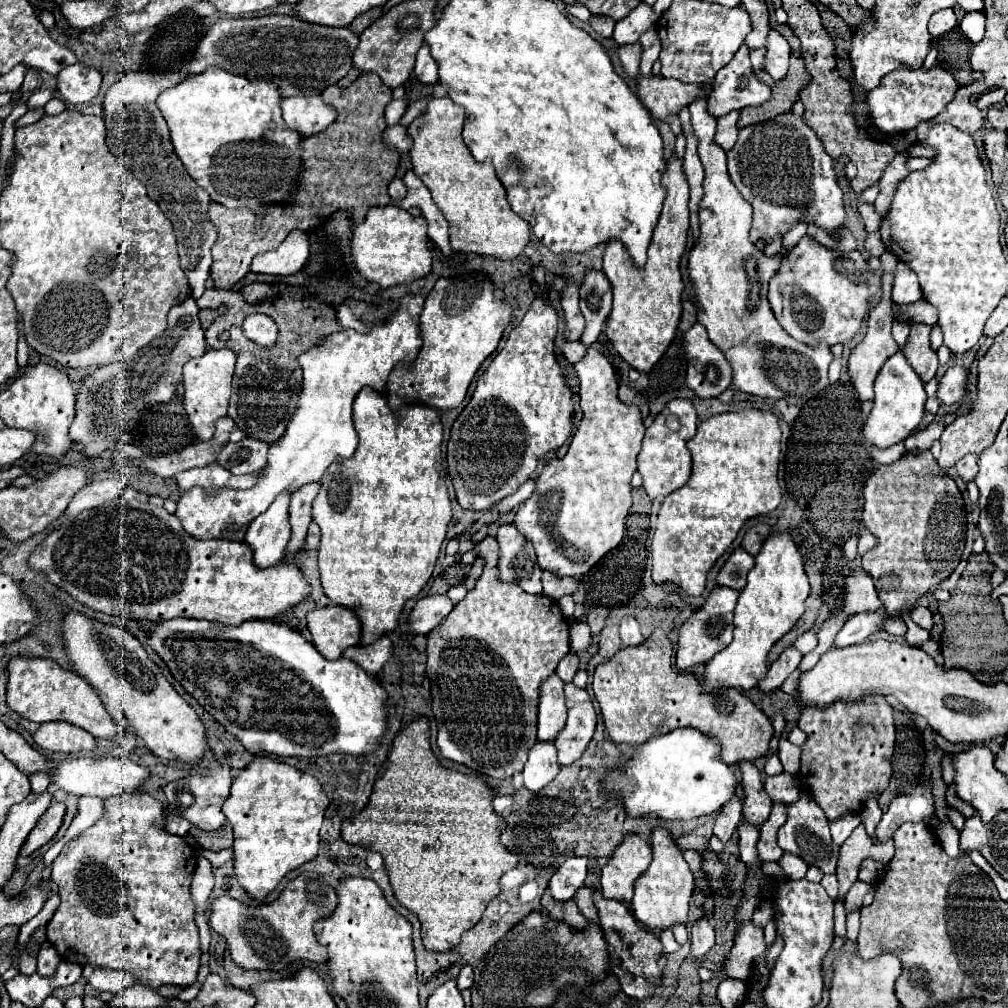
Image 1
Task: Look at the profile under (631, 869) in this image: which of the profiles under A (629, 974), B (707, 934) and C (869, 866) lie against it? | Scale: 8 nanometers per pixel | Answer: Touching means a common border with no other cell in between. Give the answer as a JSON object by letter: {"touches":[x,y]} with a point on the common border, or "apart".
{"A":{"touches":[610,898]},"B":"apart","C":"apart"}

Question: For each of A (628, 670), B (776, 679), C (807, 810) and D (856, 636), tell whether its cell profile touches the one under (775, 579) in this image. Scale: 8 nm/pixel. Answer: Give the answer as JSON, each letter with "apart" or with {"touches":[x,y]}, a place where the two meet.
{"A":{"touches":[719,687]},"B":{"touches":[765,674]},"C":"apart","D":"apart"}

